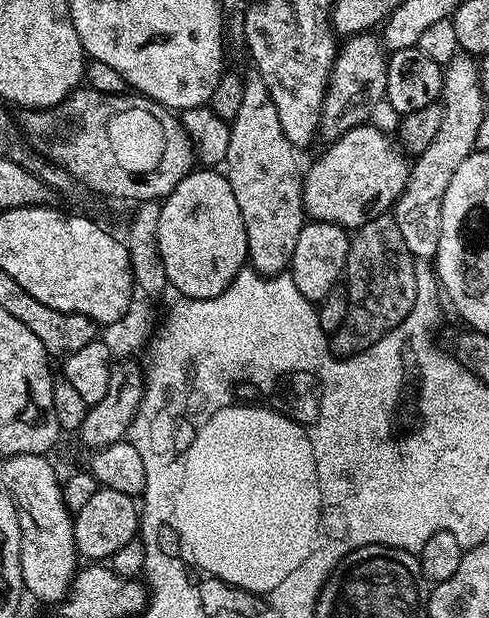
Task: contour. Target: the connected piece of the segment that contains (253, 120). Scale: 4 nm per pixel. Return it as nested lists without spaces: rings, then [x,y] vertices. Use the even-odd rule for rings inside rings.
[[[252,72],[244,78],[242,92],[242,108],[238,108],[238,116],[231,119],[230,144],[224,157],[226,177],[230,188],[234,188],[234,200],[238,200],[238,212],[242,212],[242,224],[246,228],[248,241],[248,262],[251,269],[259,274],[271,276],[285,273],[292,265],[294,244],[298,244],[298,232],[302,232],[306,215],[304,213],[304,174],[300,162],[296,159],[297,147],[286,140],[286,132],[282,132],[282,124],[278,121],[278,108],[274,108],[274,100],[270,100],[270,92],[261,80],[259,73]]]

